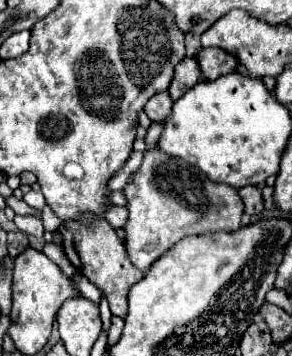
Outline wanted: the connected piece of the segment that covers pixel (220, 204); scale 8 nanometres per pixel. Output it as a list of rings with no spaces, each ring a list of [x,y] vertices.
[[[151,147],[145,149],[141,167],[133,173],[131,183],[125,185],[123,195],[127,199],[127,223],[125,223],[125,239],[123,245],[127,249],[129,261],[141,269],[147,271],[153,261],[157,261],[165,251],[169,251],[179,239],[187,235],[203,235],[209,231],[237,231],[241,227],[241,215],[243,215],[243,201],[237,193],[237,189],[225,185],[225,183],[213,183],[201,169],[175,159],[171,155],[165,155],[161,149]]]

